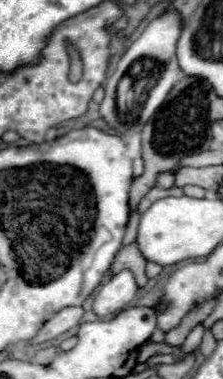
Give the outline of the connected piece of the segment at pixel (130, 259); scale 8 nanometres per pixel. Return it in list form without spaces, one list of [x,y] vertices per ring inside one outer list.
[[[135,242],[129,244],[129,246],[123,246],[119,250],[113,266],[111,266],[113,274],[117,274],[117,272],[121,272],[125,268],[135,274],[135,280],[137,280],[139,286],[145,286],[145,282],[147,282],[147,276],[145,276],[145,258],[143,258],[143,254],[141,254],[141,250],[139,250],[139,246]]]

